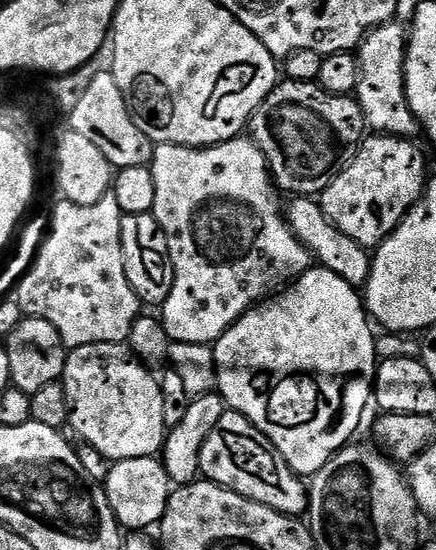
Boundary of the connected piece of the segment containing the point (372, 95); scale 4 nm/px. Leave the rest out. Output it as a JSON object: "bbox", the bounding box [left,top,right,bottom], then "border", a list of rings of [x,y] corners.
{"bbox":[356,19,420,139],"border":[[[395,19],[387,25],[376,26],[375,29],[371,29],[366,34],[362,44],[358,46],[356,56],[362,67],[362,74],[360,75],[356,100],[358,106],[362,108],[362,114],[366,117],[367,126],[375,134],[410,139],[415,136],[414,132],[419,132],[420,126],[418,116],[412,111],[412,107],[408,103],[408,95],[406,94],[406,43],[408,40],[408,29],[405,24],[402,26],[400,22],[401,20]]]}

